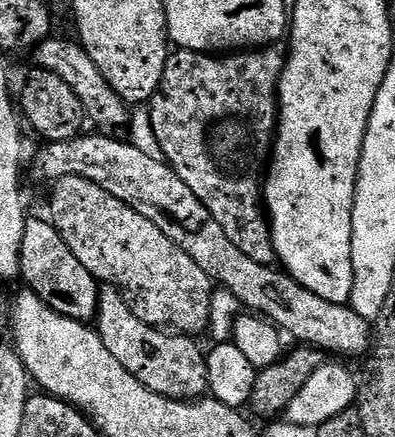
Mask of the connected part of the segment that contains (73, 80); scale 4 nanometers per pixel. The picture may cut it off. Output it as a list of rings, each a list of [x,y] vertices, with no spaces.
[[[50,35],[45,41],[39,42],[37,48],[31,53],[34,61],[32,64],[38,69],[46,69],[59,75],[59,79],[63,79],[63,83],[67,83],[67,87],[75,90],[79,95],[79,103],[83,107],[86,118],[90,122],[94,121],[101,128],[98,130],[124,130],[130,122],[130,106],[122,97],[115,95],[115,87],[111,87],[111,83],[107,83],[107,79],[103,79],[103,71],[99,71],[99,67],[95,67],[95,59],[91,59],[91,55],[87,55],[87,51],[80,43],[57,36]]]

